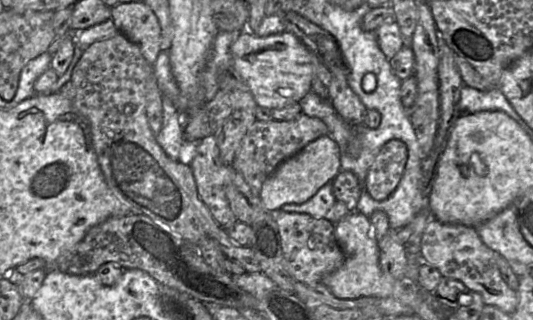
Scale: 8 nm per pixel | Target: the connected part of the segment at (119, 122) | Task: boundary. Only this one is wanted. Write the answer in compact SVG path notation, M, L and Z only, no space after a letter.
M123 33L92 43L80 56L74 66L71 81L75 88L74 105L85 116L92 133L93 147L98 163L111 191L121 200L138 209L156 224L171 233L197 245L202 238L211 238L220 246L226 258L240 264L248 273L261 272L255 252L247 246L235 244L213 218L208 207L199 197L195 178L190 164L175 161L167 156L156 140L146 115L146 95L149 93L149 80L154 77L151 65L140 48Z

